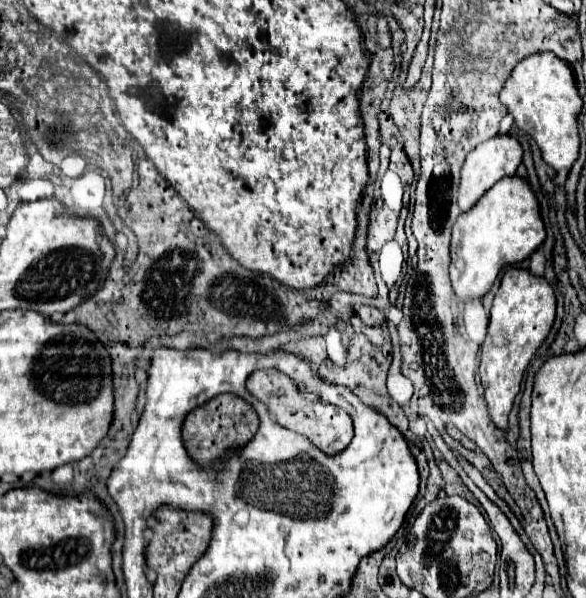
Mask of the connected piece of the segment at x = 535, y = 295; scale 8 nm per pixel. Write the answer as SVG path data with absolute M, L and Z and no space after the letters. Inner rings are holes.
M511 267L501 277L501 285L491 307L489 333L481 347L481 381L485 385L489 415L499 429L507 429L507 417L513 407L513 399L519 393L523 373L553 325L555 303L553 287L545 281L545 277L537 277L529 269Z

